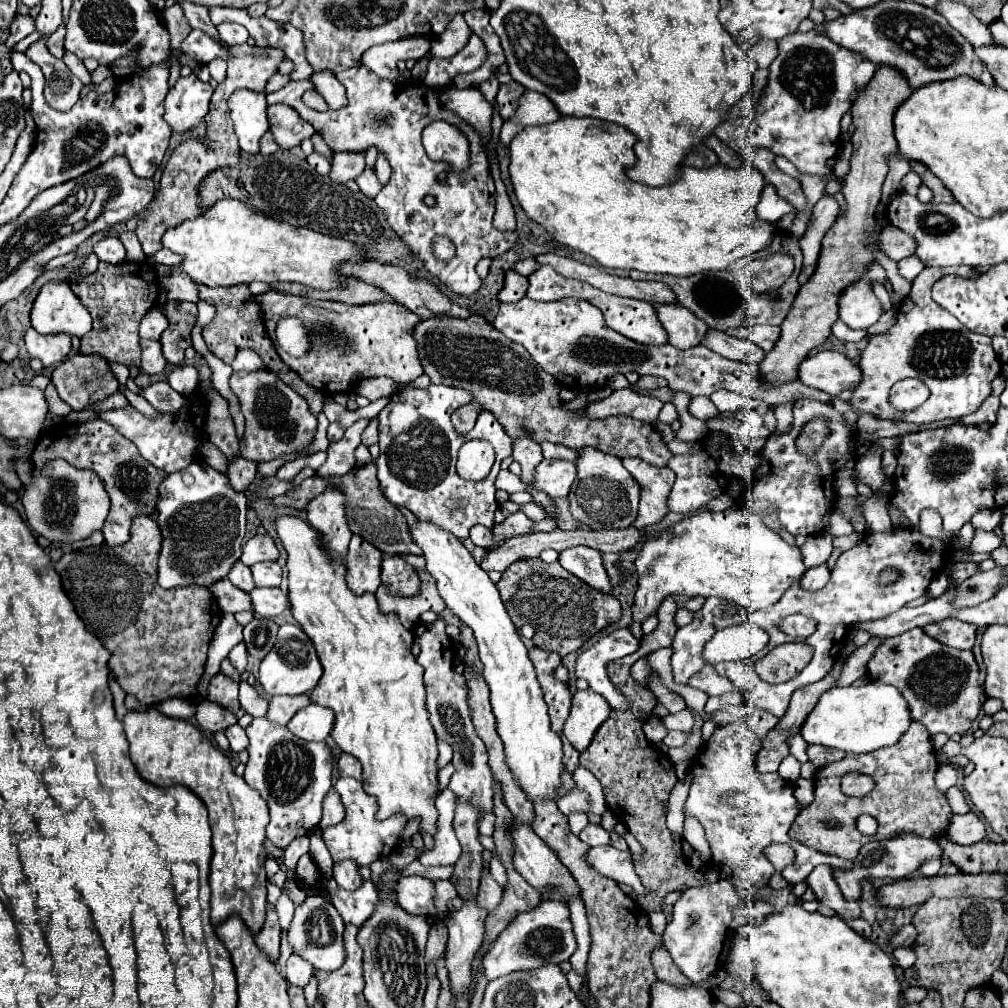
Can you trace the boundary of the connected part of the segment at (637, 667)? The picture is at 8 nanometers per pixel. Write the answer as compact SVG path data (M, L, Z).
M638 659L638 661L634 663L634 667L632 667L632 677L634 677L638 683L646 685L646 683L648 683L648 673L650 673L650 671L652 671L650 665L648 665L644 659Z

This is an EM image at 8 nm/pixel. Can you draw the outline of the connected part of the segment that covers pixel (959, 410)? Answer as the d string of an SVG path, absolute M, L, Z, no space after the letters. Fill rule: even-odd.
M946 267L946 269L924 269L912 283L912 291L910 295L900 303L898 309L898 321L896 325L882 335L872 335L866 349L862 351L860 357L860 369L862 369L862 381L856 387L850 403L866 413L872 413L876 417L882 419L892 419L892 421L910 421L916 425L930 425L930 423L938 423L944 419L958 419L962 415L974 413L982 401L990 395L990 383L994 377L1000 375L1002 371L1002 363L998 361L990 337L986 335L976 335L972 331L968 331L966 327L962 327L962 323L958 319L954 319L950 313L946 313L946 309L942 309L934 299L932 299L932 287L934 283L942 277L942 275L961 275L970 277L974 275L974 269L970 267ZM906 377L918 377L926 383L926 387L930 389L930 397L924 405L920 405L914 411L908 413L900 413L892 407L890 403L890 387Z

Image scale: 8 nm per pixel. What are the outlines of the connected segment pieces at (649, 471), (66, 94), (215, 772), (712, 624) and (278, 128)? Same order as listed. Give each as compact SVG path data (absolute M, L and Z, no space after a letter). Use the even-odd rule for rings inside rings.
M632 457L622 463L640 485L640 513L634 527L642 529L658 523L668 513L666 497L674 485L675 473L667 466L657 467Z
M44 39L32 43L26 55L36 65L40 65L46 77L46 89L44 89L46 103L56 111L70 111L74 103L80 99L80 91L84 85L70 73L70 69L64 65L62 59L50 55Z
M158 709L128 711L124 717L124 731L130 743L130 759L138 773L154 785L186 785L208 807L212 827L212 863L210 863L210 889L212 889L212 923L218 925L228 915L238 913L250 931L260 931L266 917L266 849L262 845L268 825L266 801L260 793L250 789L238 777L200 727L190 721L166 717Z
M716 597L706 599L706 603L700 609L700 613L696 611L696 619L690 625L680 627L676 631L676 635L674 635L674 641L672 641L672 659L670 659L670 663L674 667L674 681L680 683L680 685L688 685L690 677L694 677L694 673L698 673L706 665L704 659L702 659L702 645L706 641L710 641L716 631L732 627L732 625L742 625L746 621L748 621L748 611L742 609L742 605L734 605L730 601L722 601L722 599L716 599Z
M270 105L267 118L280 149L292 149L300 145L302 139L314 135L314 127L302 121L302 117L288 105Z

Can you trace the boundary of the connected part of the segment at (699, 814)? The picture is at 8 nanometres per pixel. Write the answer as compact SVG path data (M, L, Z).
M736 723L736 725L720 725L716 727L714 735L704 743L702 751L690 761L690 775L692 775L692 785L690 785L690 795L684 803L684 815L690 815L694 819L700 821L700 825L706 831L706 839L712 847L712 861L718 865L718 869L722 873L728 875L728 879L740 887L740 889L758 889L762 885L768 883L768 879L774 875L774 867L772 863L766 859L764 855L764 847L772 845L772 843L786 843L794 849L796 857L790 865L786 865L782 869L782 877L794 885L804 881L810 871L820 865L834 865L838 869L850 869L852 861L840 859L840 857L832 857L832 855L824 855L818 853L794 839L790 839L788 829L794 823L796 815L798 815L798 803L792 795L792 783L784 781L780 775L774 773L758 773L754 767L754 753L760 749L760 739L758 735L752 733L752 729L744 723Z

